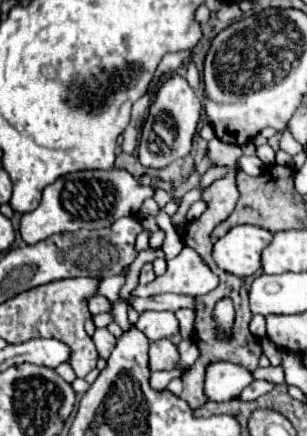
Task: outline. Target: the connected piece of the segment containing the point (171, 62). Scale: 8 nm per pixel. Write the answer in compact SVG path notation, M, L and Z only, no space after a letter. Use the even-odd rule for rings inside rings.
M187 50L187 52L177 52L177 54L167 54L163 60L161 60L161 64L159 64L159 68L157 68L157 72L155 72L155 78L157 76L161 76L161 74L165 74L165 72L175 72L185 60L189 60L191 58L191 52Z

